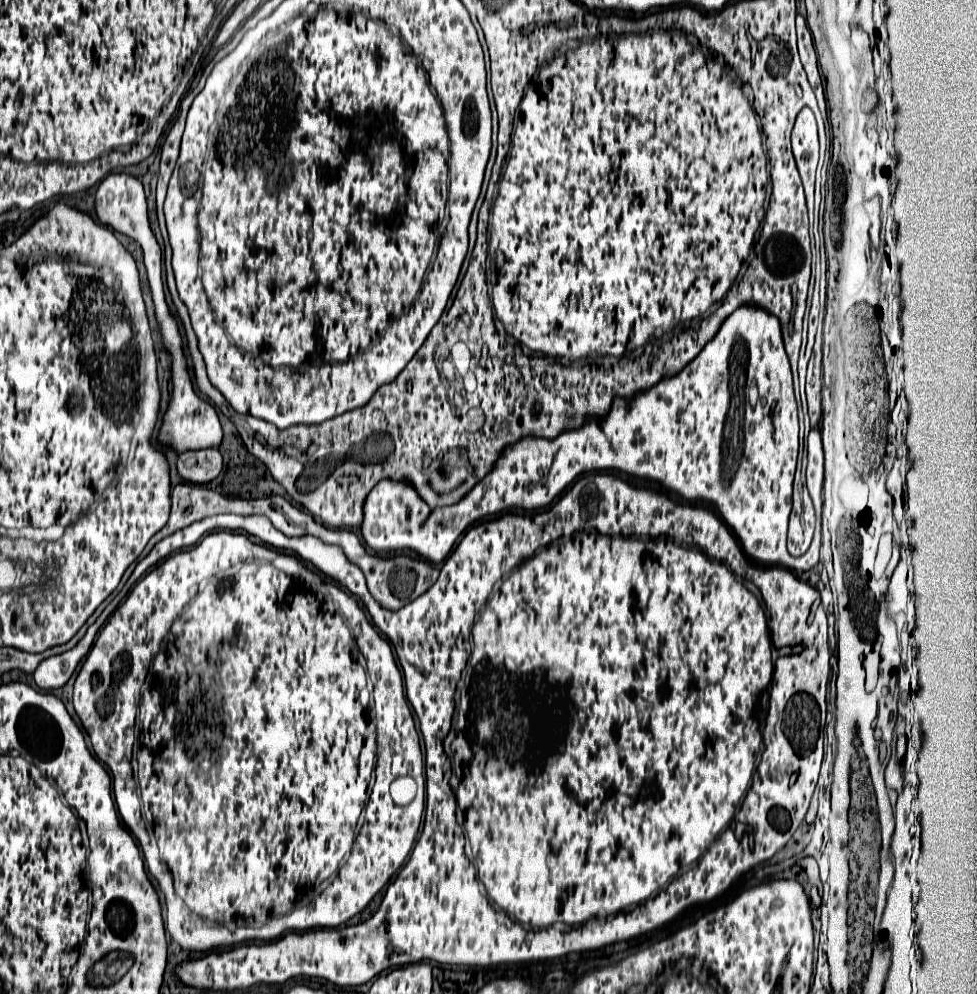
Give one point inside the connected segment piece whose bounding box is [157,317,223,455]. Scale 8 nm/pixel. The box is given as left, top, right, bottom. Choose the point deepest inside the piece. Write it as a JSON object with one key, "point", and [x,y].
{"point":[190,422]}

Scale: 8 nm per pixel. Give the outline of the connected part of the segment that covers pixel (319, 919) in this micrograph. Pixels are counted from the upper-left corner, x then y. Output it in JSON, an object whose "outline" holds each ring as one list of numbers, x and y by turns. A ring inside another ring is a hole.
{"outline":[[217,531,217,533,211,533,211,535,207,535,205,539,201,539,195,547,191,547,186,551,174,553,171,557,167,557,165,561,161,561,157,567,153,567,153,569,145,575,145,579,141,579,141,581,135,585,135,589,131,591,131,595,127,597,127,601,125,601,125,603,123,603,123,605,121,605,121,607,119,607,119,609,117,609,117,611,107,619,105,627,99,631,99,637,95,639,95,643,93,643,91,651,87,653,87,657,85,657,85,661,83,661,81,669,79,669,79,675,77,675,77,679,75,679,75,691,73,691,72,704,75,711,77,711,77,715,79,715,79,719,81,719,81,723,83,723,83,727,85,727,85,731,87,731,87,733,89,733,89,737,91,737,91,745,93,745,93,751,95,751,97,759,99,759,99,761,103,761,103,763,109,767,109,771,113,773,113,795,115,795,115,803,117,803,119,815,124,824,127,825,127,829,137,837,137,841,139,841,139,845,141,845,141,849,143,849,143,855,145,855,145,865,147,865,149,873,157,879,159,889,161,889,161,891,163,891,163,895,165,895,165,927,167,927,167,931,169,931,171,939,173,939,173,941,177,941,183,949,187,949,187,951,191,951,191,953,209,953,209,951,215,951,215,949,221,949,221,947,231,947,231,945,238,945,246,941,273,941,277,939,277,937,281,937,281,935,289,931,307,931,310,929,317,929,317,927,337,927,337,925,341,925,341,923,349,921,353,915,361,913,361,911,369,905,369,901,371,901,371,899,373,899,373,897,375,897,375,895,377,895,377,893,379,893,379,891,389,883,389,879,391,879,391,877,401,869,401,865,405,863,409,853,411,853,411,849,413,849,413,843,415,843,418,836,419,826,425,810,426,797,426,781,424,774,425,763,419,744,420,736,414,724,415,721,413,719,414,717,410,705,407,703,407,699,405,699,403,677,401,677,401,673,399,673,399,669,397,669,395,657,393,657,393,653,391,653,391,645,389,645,389,643,387,643,387,639,385,639,385,637,381,637,381,635,379,635,379,631,377,631,377,629,367,621,367,617,365,617,363,609,359,607,357,599,355,599,355,597,351,597,351,595,347,595,347,593,347,591,344,592,342,588,337,587,334,582,323,581,323,579,319,577,318,572,312,572,310,568,307,566,305,567,305,565,295,555,281,554,277,553,277,551,273,551,273,549,267,549,267,547,253,545,244,533],[237,563,243,563,243,567,241,567,241,569,229,569,229,567,237,567],[151,661,153,661,153,667,151,667,151,673,149,673,149,689,143,693,142,697,141,685,145,683,145,677,147,677,147,671,149,671],[375,709,377,709,377,743,375,743],[143,743,145,743,145,749,147,749,149,753,153,753,153,761,149,761,147,769,139,769,139,779,137,779,137,783,133,783,133,775,129,775,129,771,133,771,133,769,131,769,131,761,133,761,135,751,134,746,139,746,137,751,138,753,144,745],[373,769,375,769,375,785,373,785,373,789,371,789,371,793,369,793,369,801,367,801,369,779,371,779],[399,775,411,775,411,777,417,781,417,793,415,799,413,799,413,803,409,803,407,807,399,807,399,805,395,805,395,803,393,803,393,799,389,797,389,785,391,785,391,781,393,781,395,777,399,777],[353,829,355,829,356,834,359,832,357,839,355,839],[347,851,351,851,349,859,348,855,344,857,343,863,346,861,347,863,339,869,337,877,331,877,331,875,337,871,339,861,343,859,343,855,345,855]]}

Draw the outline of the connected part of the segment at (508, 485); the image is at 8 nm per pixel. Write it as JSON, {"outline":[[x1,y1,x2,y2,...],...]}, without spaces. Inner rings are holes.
{"outline":[[741,307,723,321,717,335,691,363,683,367,683,371,661,379,661,383,649,387,649,391,639,391,633,399,613,399,613,407,601,423,585,423,585,427,577,427,577,431,563,431,557,439,535,439,535,435,529,435,529,439,521,439,521,443,505,447,505,451,501,451,501,459,493,465,493,471,489,471,489,475,485,475,485,479,481,479,481,483,477,483,471,493,455,505,431,509,409,481,383,479,365,499,361,535,365,545,375,553,397,553,409,549,431,563,441,563,453,549,459,535,479,519,507,513,511,509,533,512,547,507,581,473,621,471,625,475,645,475,641,477,643,481,661,483,667,491,683,497,685,501,715,507,725,525,735,533,735,537,739,537,747,557,765,565,787,567,791,571,809,571,819,561,821,543,813,543,801,557,791,557,786,547,798,453,798,407,789,357,783,347,781,323,775,315,761,311,761,307],[753,381,759,389,759,401,755,407,751,407,747,397,747,389]]}

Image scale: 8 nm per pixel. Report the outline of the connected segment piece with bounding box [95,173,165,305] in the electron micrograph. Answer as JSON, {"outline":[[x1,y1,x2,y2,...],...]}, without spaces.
{"outline":[[111,173,109,177,105,177,95,193,95,211,97,217,103,225,111,227,113,231,131,237,133,241,137,241,143,249,143,261,145,261,145,269,147,269,147,277,149,277,149,289,153,295,153,305,155,305,155,297,165,297,163,293,163,281,161,281,161,247,157,245,157,239,149,227,149,219,147,219,147,201,145,201,145,191,139,179,125,175,125,173]]}

